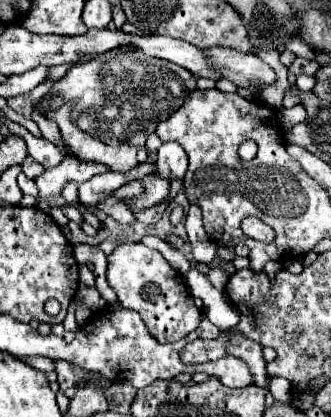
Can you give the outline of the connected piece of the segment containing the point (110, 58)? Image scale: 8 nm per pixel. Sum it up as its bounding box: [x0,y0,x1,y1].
[37,48,197,148]

